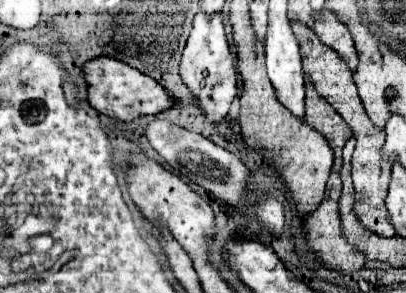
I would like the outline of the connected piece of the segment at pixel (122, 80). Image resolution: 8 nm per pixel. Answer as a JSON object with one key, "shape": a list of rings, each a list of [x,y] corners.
{"shape":[[[106,56],[94,58],[82,66],[82,74],[88,86],[88,104],[100,114],[116,120],[130,122],[140,116],[158,114],[170,108],[170,104],[174,104],[174,100],[170,100],[170,94],[160,84],[156,84],[150,76],[144,76],[136,68],[126,66],[124,62],[118,62],[114,58],[106,58]]]}

